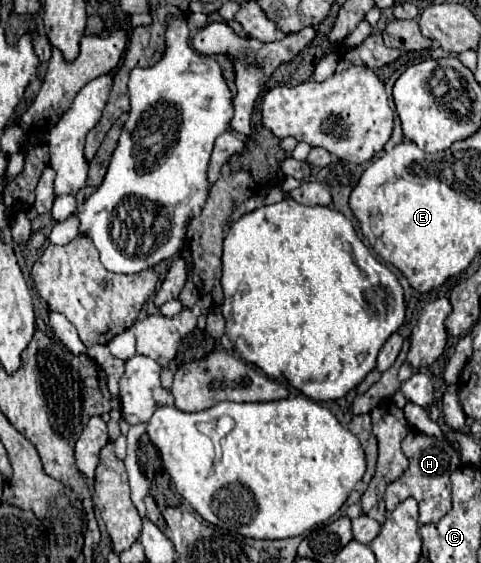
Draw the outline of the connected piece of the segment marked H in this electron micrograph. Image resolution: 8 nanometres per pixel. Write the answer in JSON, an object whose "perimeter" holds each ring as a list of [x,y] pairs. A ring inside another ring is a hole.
{"perimeter":[[[411,430],[403,440],[403,452],[409,458],[409,468],[405,474],[387,486],[385,506],[387,510],[395,510],[399,502],[413,496],[419,502],[419,526],[429,522],[439,522],[451,510],[451,486],[449,476],[459,466],[459,454],[453,450],[447,438],[433,438],[419,430]]]}

